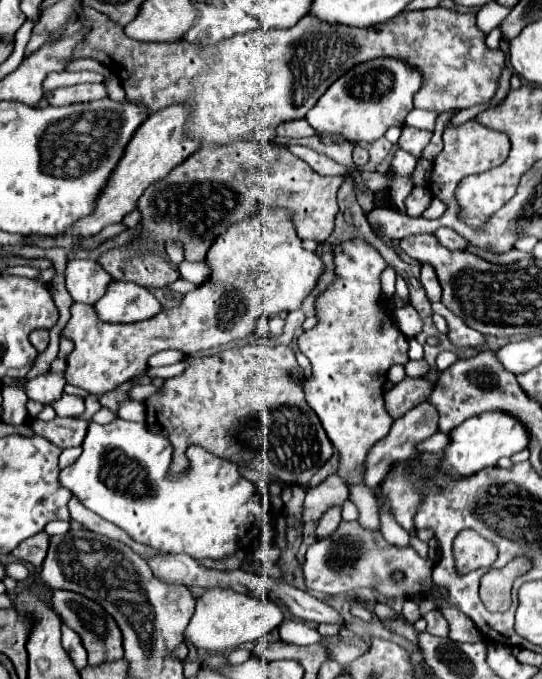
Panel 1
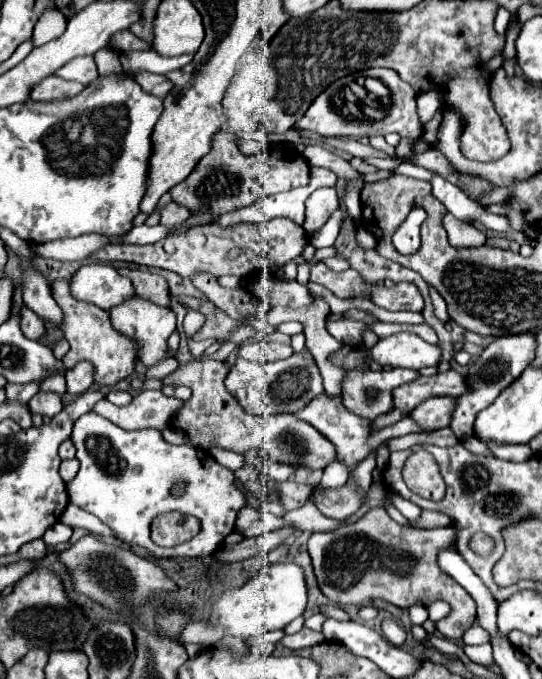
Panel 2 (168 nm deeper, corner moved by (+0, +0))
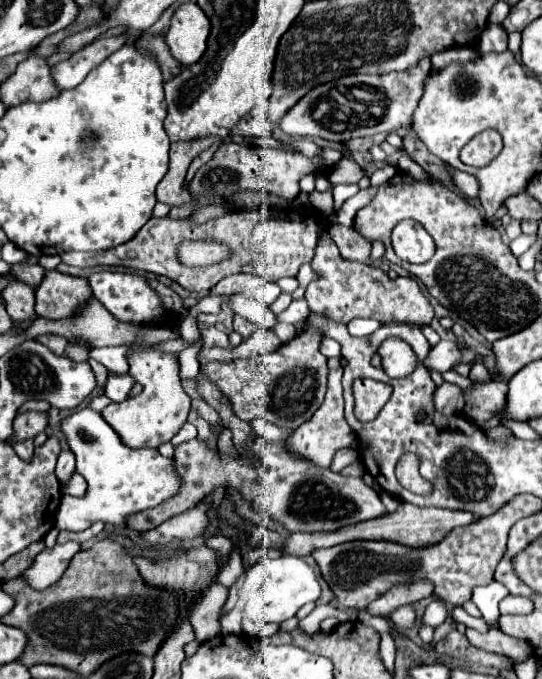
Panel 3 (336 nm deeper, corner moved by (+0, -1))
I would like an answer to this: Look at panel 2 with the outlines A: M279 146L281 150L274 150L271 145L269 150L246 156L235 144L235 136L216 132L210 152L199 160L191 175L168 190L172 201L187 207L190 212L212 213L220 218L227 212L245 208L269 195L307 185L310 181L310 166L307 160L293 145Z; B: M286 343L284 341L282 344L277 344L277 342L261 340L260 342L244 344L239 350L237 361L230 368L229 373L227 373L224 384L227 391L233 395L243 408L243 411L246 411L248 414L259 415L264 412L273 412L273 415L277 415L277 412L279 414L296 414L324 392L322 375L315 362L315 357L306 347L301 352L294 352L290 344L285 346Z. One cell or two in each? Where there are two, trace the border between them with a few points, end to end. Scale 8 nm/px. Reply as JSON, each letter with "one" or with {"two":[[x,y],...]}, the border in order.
{"A":"one","B":{"two":[[294,353],[286,358],[275,360],[238,358]]}}

